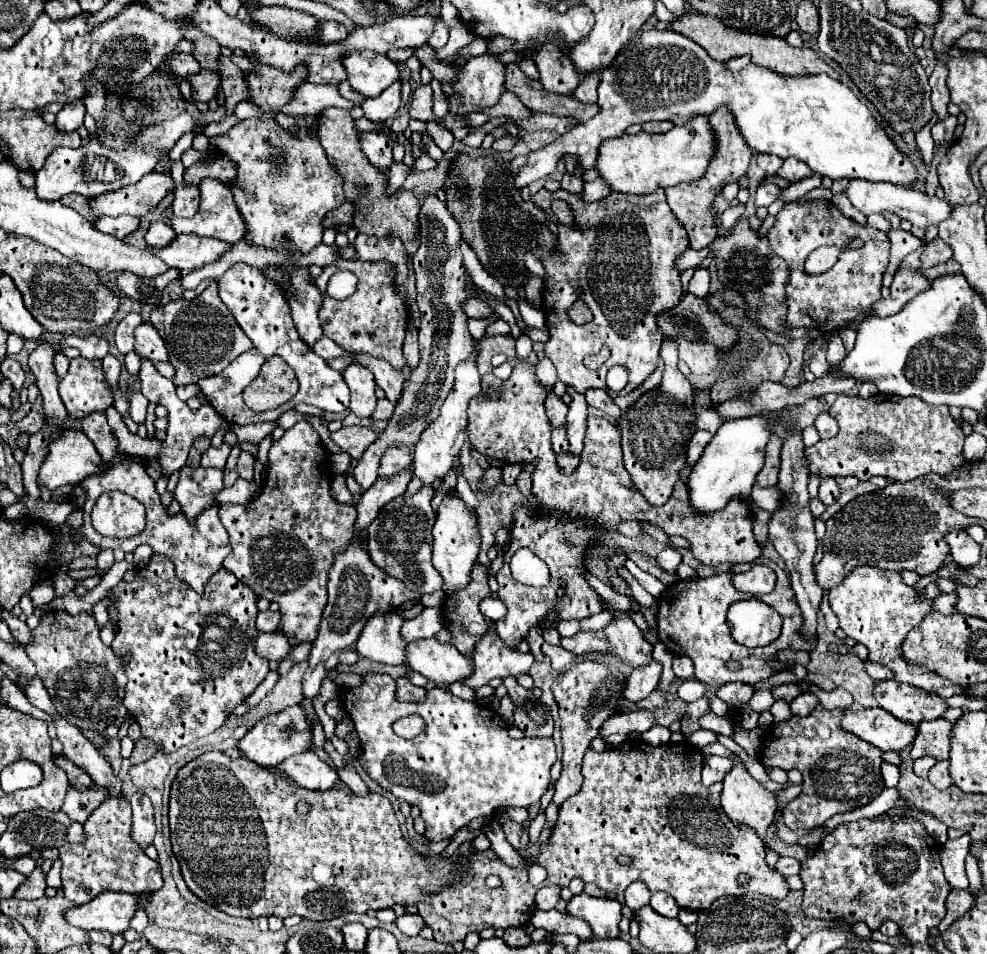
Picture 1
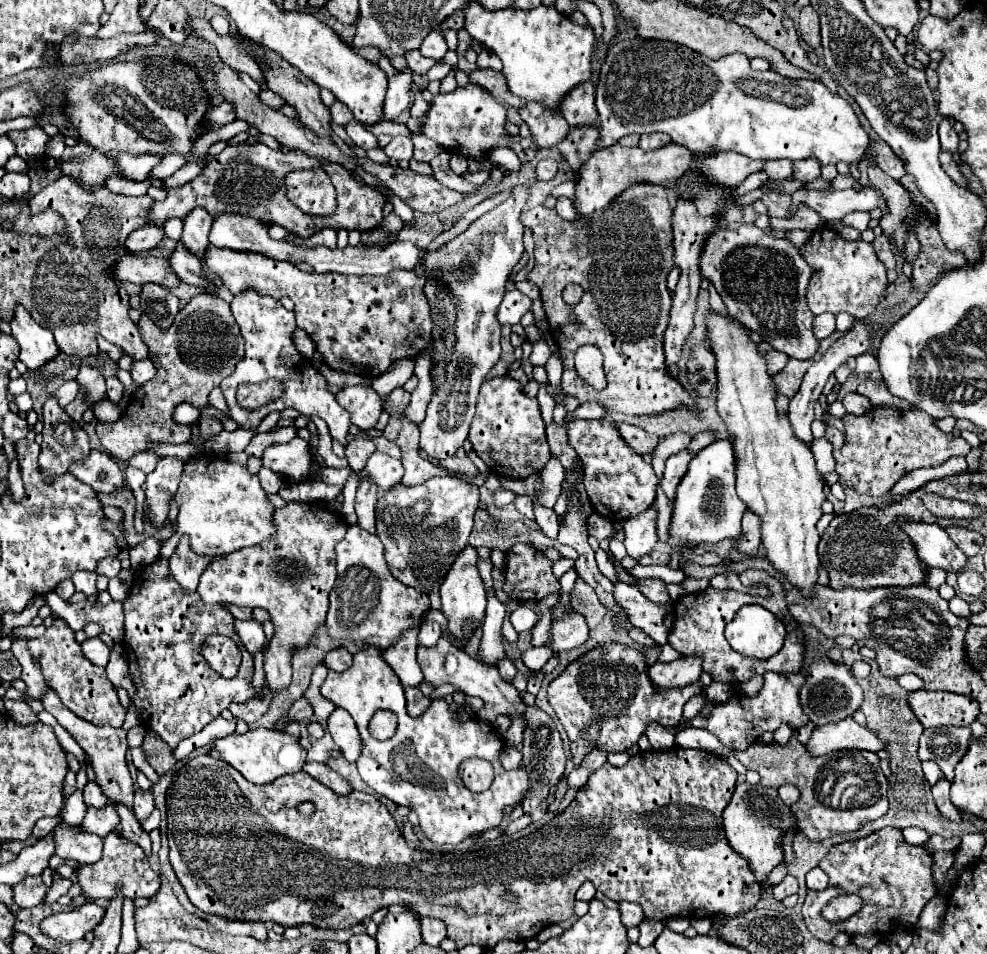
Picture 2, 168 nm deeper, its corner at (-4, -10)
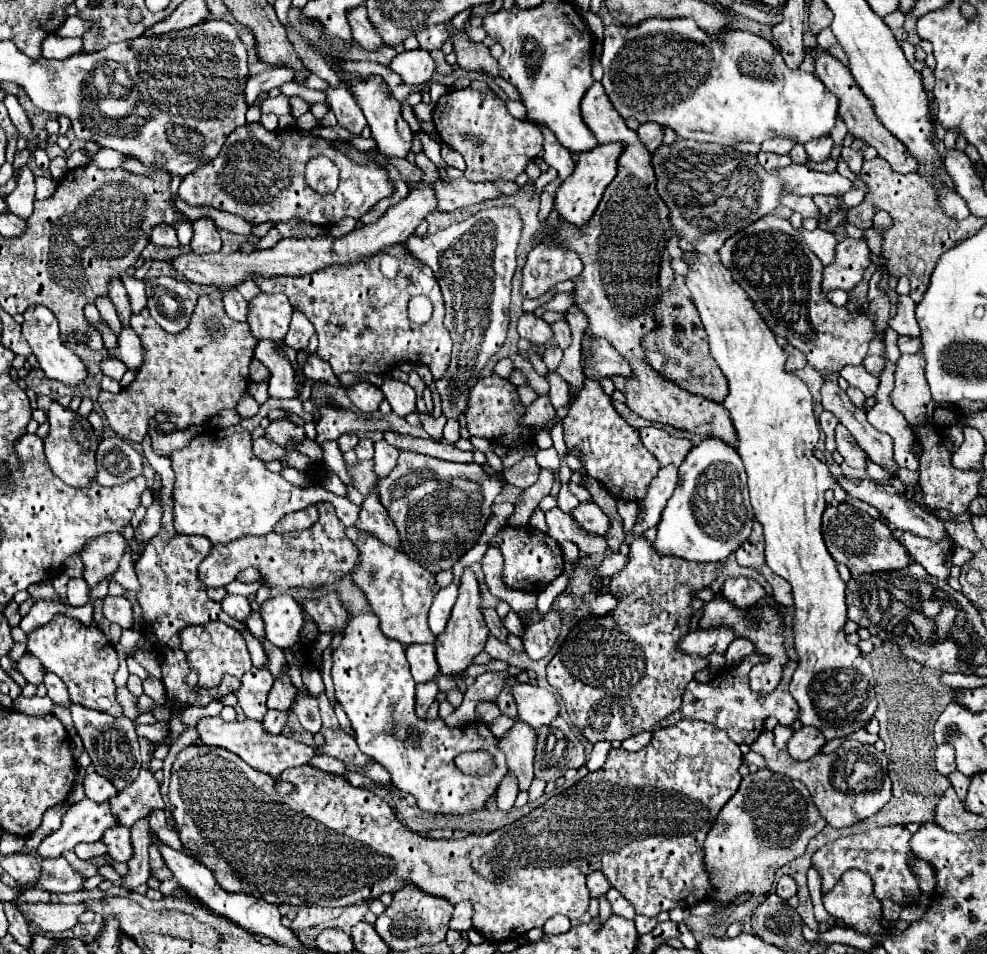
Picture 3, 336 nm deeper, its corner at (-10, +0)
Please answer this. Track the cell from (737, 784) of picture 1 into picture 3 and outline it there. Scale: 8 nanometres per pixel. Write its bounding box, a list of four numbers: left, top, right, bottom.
[704,770,826,902]

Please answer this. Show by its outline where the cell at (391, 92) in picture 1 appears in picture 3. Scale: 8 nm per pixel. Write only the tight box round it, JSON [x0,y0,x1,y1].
[390,48,434,86]

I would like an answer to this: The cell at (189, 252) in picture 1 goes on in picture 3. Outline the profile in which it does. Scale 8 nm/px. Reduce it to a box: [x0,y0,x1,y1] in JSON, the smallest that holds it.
[250,244,452,380]

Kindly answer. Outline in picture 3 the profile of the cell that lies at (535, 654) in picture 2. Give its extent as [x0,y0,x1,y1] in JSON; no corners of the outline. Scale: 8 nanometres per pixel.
[502,612,526,638]

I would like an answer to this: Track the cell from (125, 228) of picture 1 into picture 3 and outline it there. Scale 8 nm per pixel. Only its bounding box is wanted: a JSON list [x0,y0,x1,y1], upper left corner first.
[150,224,178,246]

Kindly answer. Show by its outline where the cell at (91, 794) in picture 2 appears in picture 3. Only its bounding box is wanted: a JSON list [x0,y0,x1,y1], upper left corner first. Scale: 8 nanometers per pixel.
[84,772,118,804]

